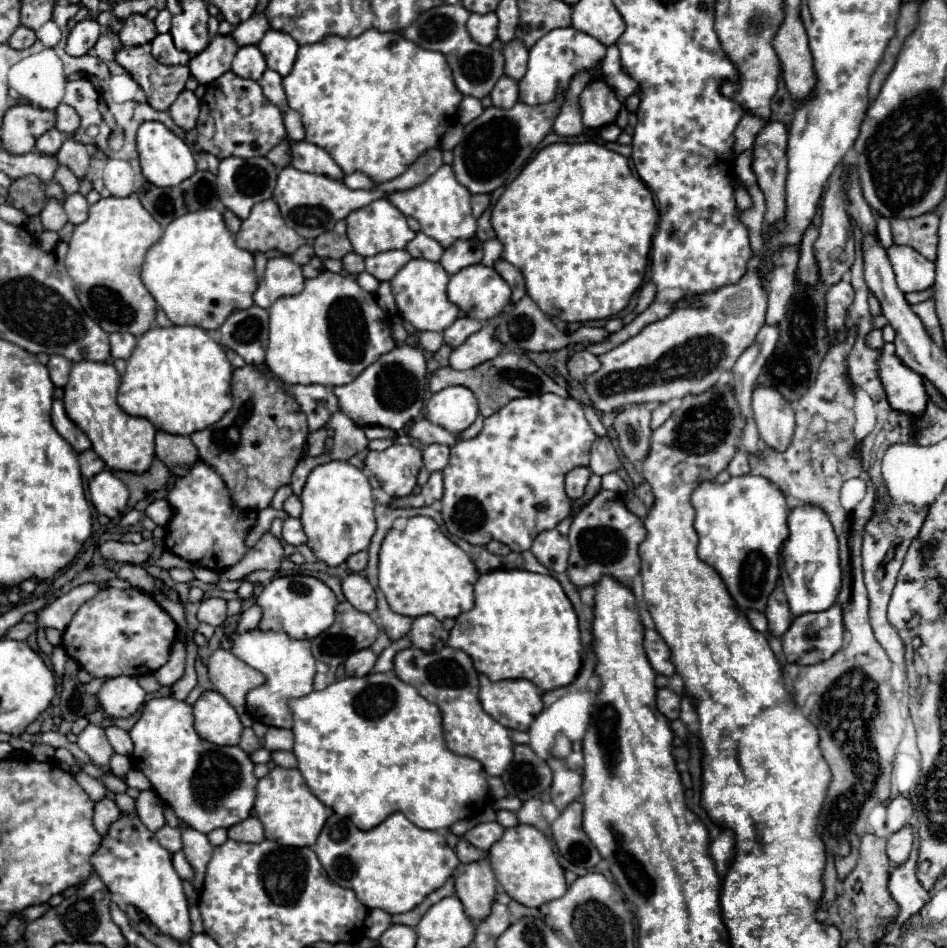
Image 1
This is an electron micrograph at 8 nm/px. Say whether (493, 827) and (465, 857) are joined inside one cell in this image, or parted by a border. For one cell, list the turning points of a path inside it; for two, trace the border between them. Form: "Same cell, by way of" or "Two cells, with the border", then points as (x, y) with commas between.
Two cells, with the border (463, 836), (464, 839), (468, 840), (468, 843), (471, 843), (473, 846), (475, 846), (475, 848), (479, 848), (479, 850), (488, 853)

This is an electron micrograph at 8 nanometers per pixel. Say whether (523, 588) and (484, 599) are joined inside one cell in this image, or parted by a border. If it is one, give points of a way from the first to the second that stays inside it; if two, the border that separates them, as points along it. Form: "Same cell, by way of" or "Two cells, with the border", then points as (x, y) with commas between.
Same cell, by way of (497, 593)

